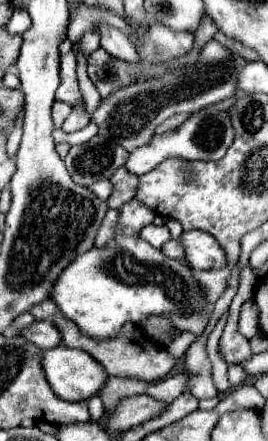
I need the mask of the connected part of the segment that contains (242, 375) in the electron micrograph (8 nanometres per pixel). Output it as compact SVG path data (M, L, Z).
M229 366L227 376L229 376L229 382L231 382L233 386L241 386L243 382L247 382L247 380L251 378L251 374L245 372L245 368L241 368L241 366Z

